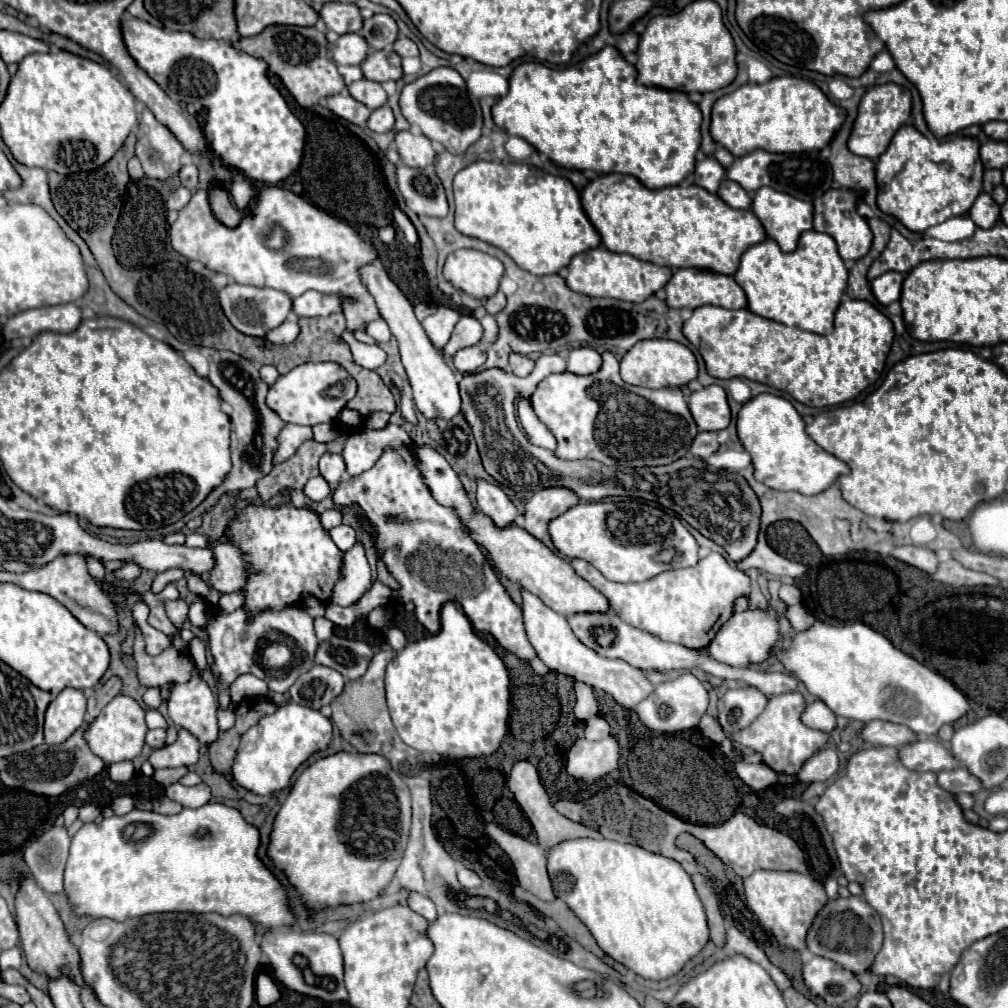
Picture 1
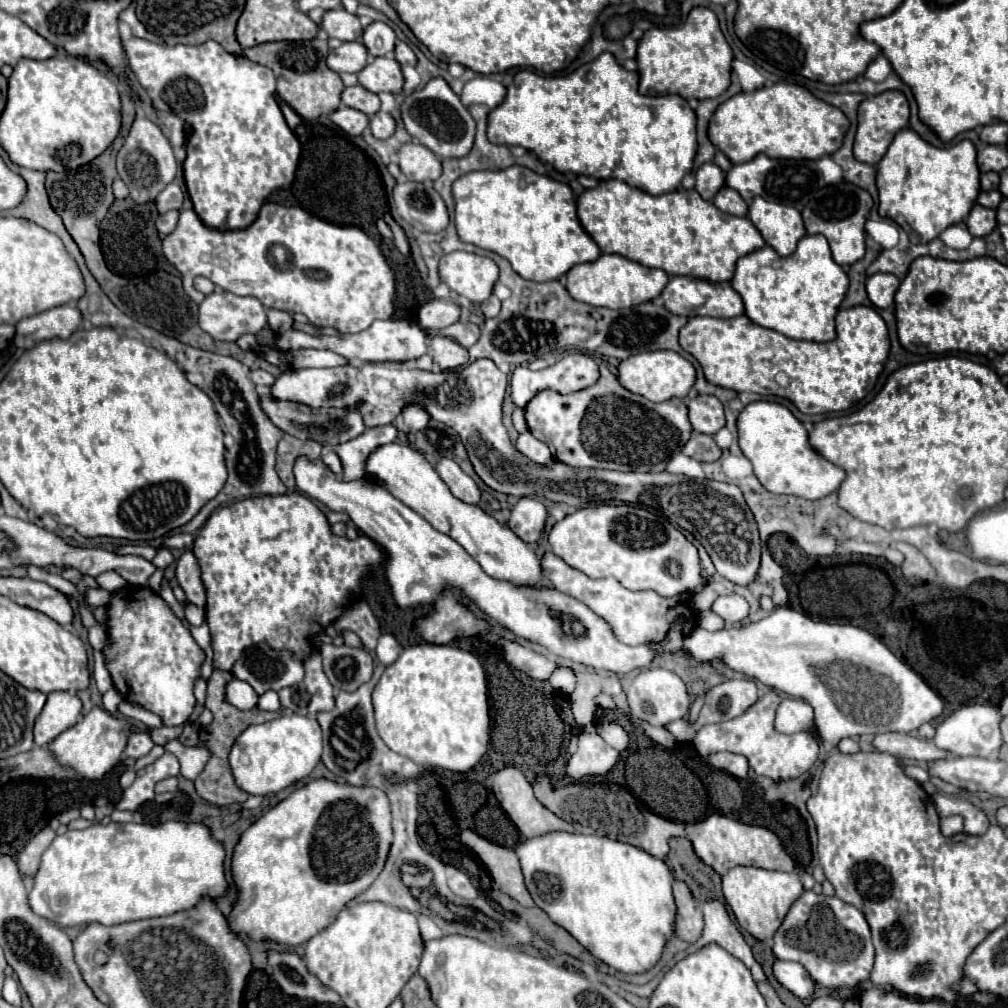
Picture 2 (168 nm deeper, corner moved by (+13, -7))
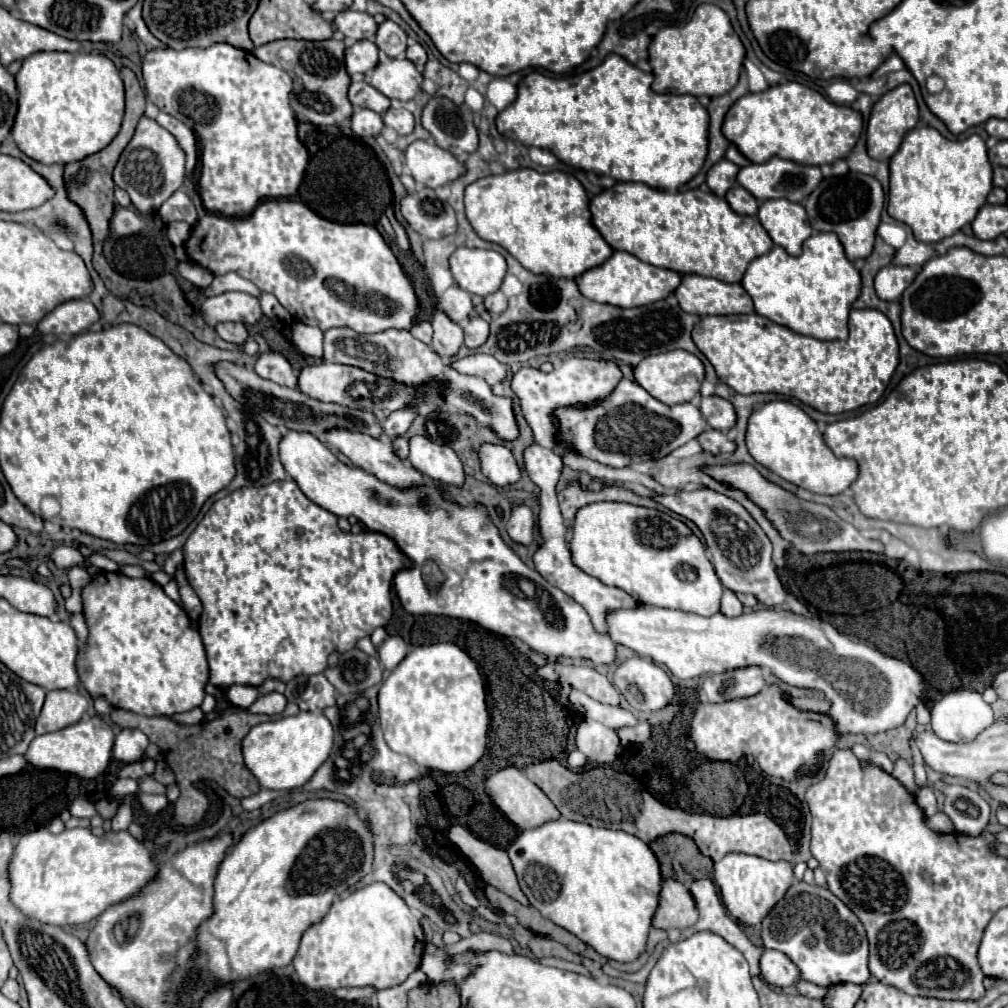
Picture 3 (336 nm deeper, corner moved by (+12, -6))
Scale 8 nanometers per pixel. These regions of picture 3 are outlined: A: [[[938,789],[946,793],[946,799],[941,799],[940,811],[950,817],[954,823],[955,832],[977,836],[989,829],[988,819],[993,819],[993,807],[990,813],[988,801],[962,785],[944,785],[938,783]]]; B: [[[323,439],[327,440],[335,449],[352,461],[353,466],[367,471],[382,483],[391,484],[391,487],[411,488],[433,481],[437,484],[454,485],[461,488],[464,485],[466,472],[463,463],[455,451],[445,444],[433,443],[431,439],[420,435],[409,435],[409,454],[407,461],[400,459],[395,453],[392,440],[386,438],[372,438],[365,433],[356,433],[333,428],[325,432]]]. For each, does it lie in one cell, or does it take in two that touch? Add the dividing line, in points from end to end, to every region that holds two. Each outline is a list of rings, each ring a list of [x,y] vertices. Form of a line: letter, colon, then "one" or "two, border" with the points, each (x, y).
A: one
B: two, border (406, 462), (414, 466), (430, 480)

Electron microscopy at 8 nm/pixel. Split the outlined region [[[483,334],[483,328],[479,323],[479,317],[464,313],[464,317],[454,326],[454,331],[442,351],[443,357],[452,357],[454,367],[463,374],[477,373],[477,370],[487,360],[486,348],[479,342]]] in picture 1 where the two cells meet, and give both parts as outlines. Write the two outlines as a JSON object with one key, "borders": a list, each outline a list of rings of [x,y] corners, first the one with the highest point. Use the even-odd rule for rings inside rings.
{"borders":[[[[465,312],[464,317],[460,317],[460,320],[454,326],[454,331],[448,343],[439,352],[443,357],[454,358],[456,352],[479,344],[482,334],[483,328],[479,323],[479,317],[475,316],[474,319],[472,315],[469,315],[469,312]]],[[[481,344],[472,345],[472,347],[464,348],[456,352],[453,358],[454,367],[463,374],[477,373],[477,370],[484,365],[487,360],[486,348]]]]}

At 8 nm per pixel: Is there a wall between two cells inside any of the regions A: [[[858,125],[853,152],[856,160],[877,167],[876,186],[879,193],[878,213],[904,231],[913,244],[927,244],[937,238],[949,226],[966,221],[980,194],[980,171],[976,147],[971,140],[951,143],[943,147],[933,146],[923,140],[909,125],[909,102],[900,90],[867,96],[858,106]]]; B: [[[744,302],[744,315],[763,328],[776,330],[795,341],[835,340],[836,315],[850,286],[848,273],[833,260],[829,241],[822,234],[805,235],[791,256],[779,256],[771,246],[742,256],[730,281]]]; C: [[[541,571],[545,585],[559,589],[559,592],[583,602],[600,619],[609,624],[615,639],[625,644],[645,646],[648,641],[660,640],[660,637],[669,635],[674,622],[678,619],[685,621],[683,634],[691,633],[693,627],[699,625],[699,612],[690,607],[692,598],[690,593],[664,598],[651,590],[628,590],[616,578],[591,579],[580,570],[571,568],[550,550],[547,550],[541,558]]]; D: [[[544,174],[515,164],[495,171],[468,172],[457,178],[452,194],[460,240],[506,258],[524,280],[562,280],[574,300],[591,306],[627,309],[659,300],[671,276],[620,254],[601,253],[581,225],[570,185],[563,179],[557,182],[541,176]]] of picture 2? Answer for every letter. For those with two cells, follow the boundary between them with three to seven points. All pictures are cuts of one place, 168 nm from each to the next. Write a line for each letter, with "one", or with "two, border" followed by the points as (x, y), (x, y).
A: two, border (907, 127), (903, 127), (894, 136), (886, 152), (876, 165)
B: one
C: one
D: two, border (601, 255), (592, 261), (575, 265), (562, 280)

